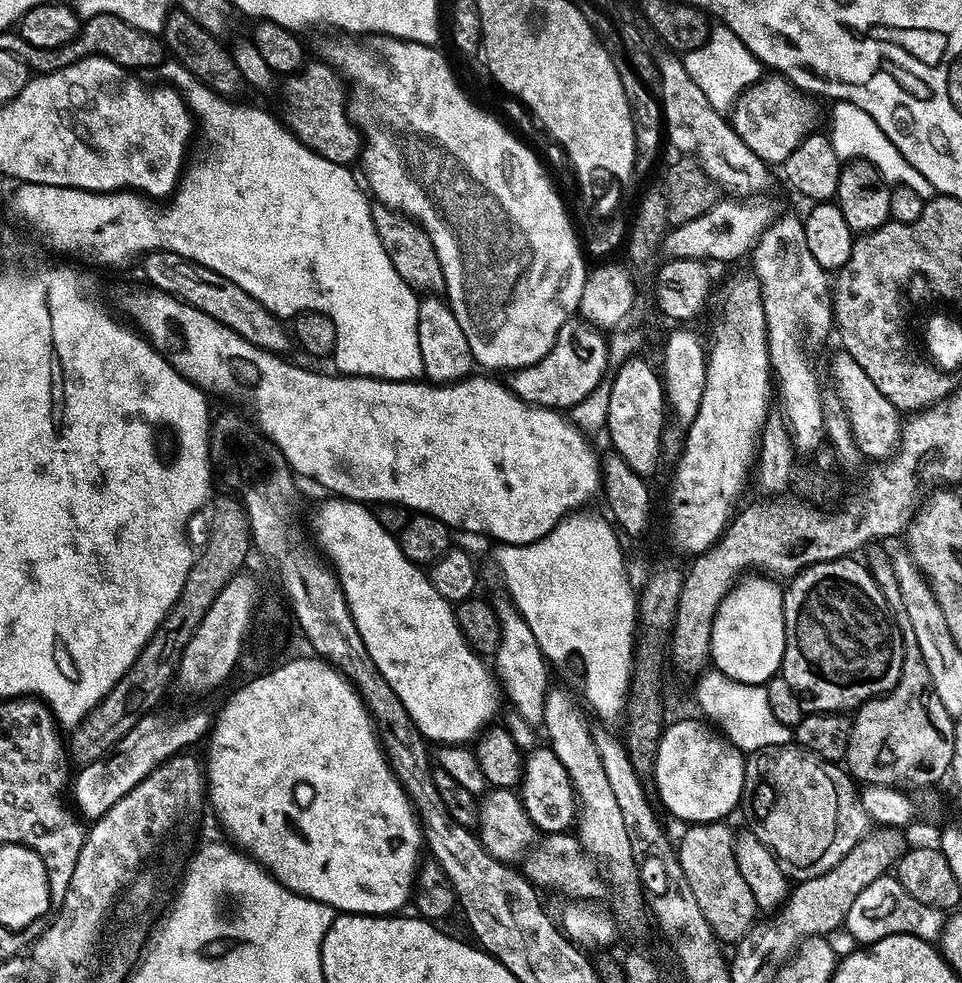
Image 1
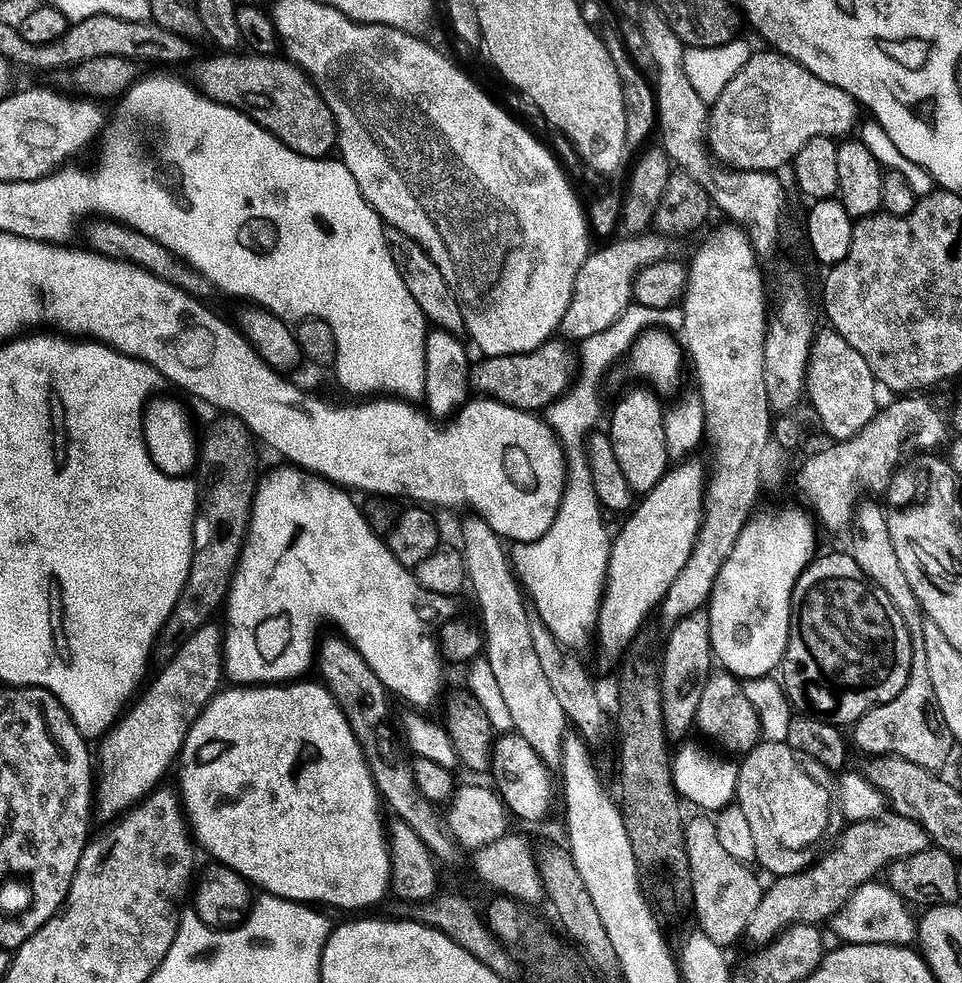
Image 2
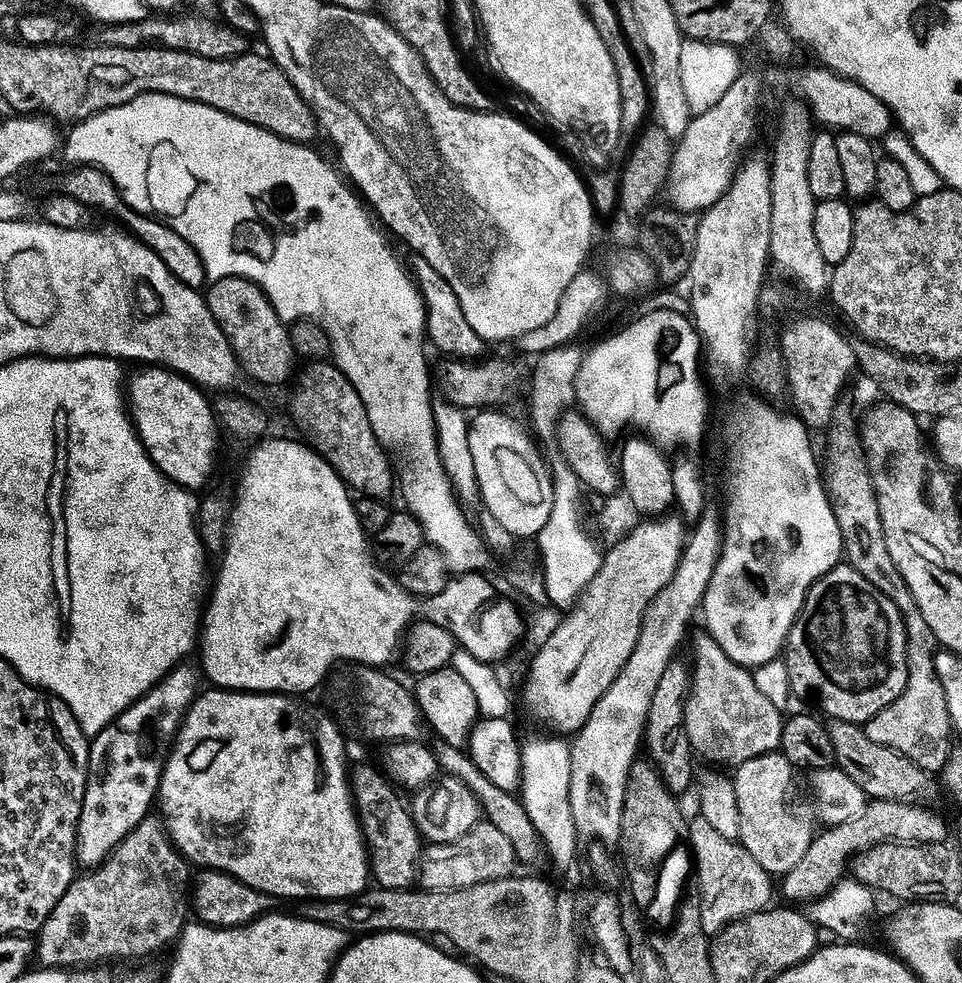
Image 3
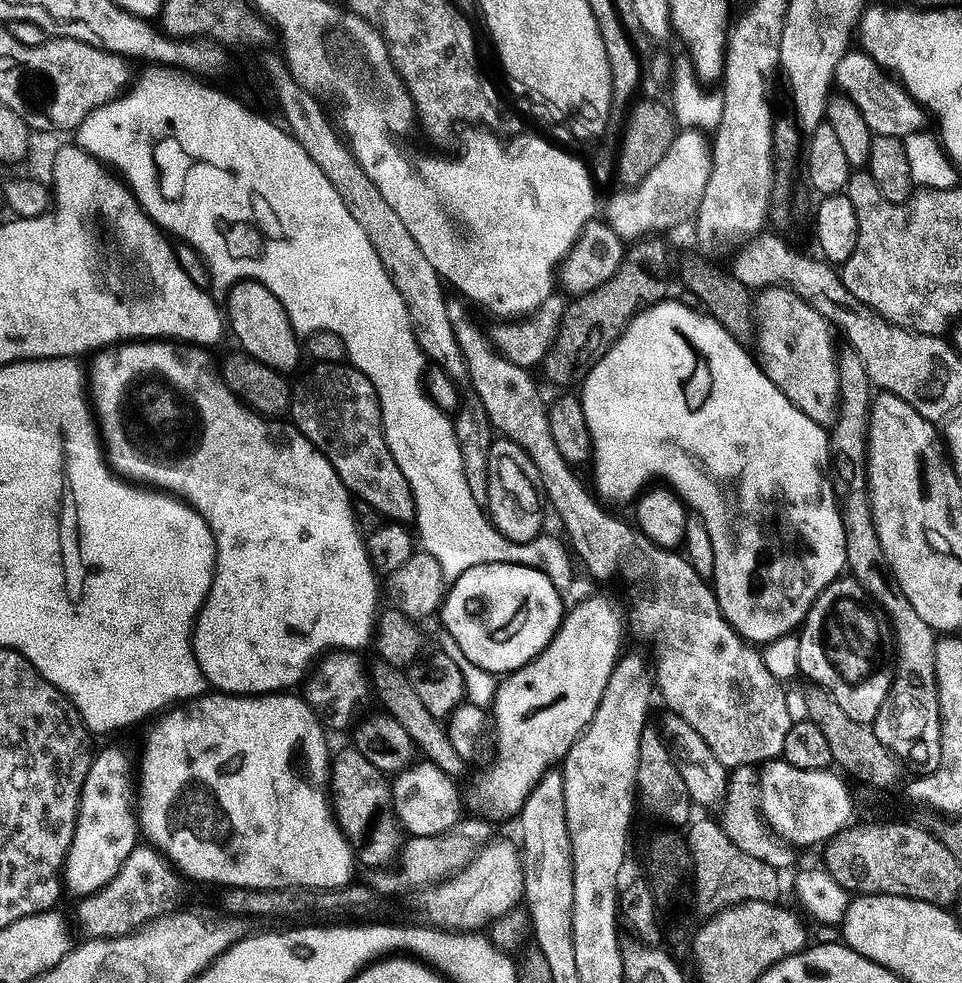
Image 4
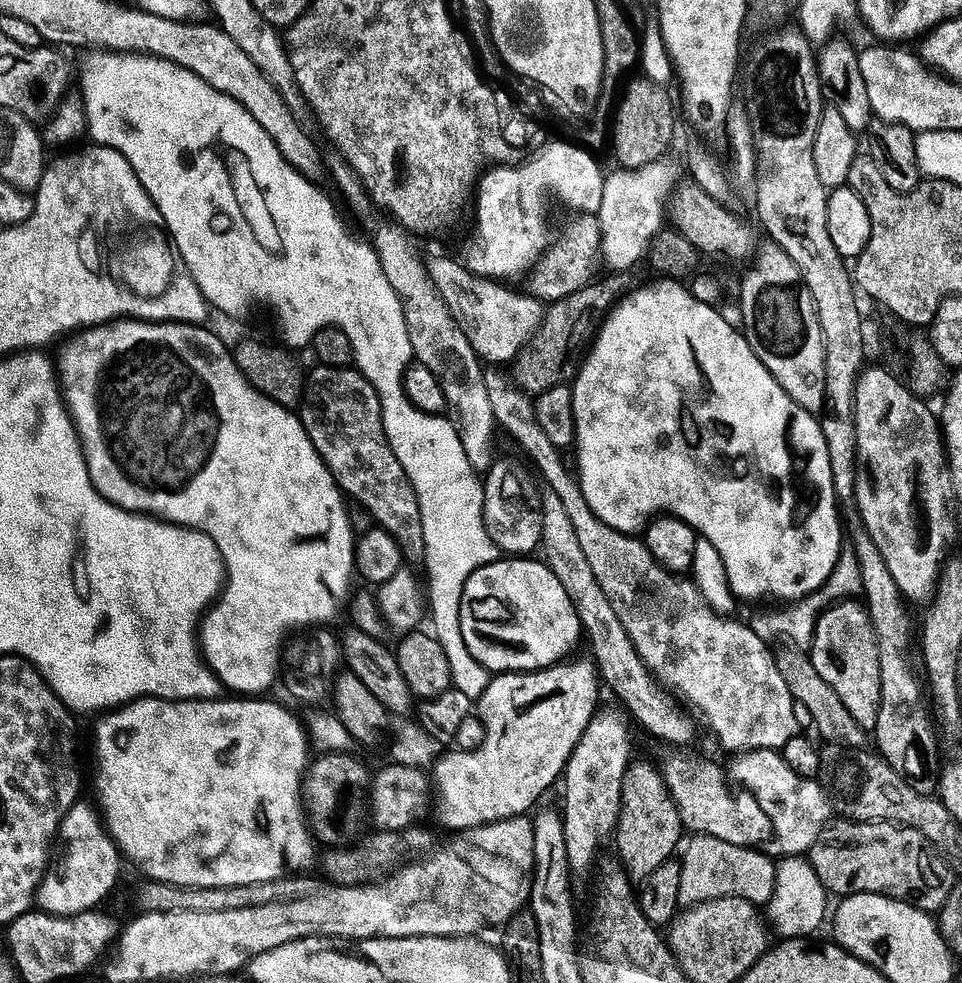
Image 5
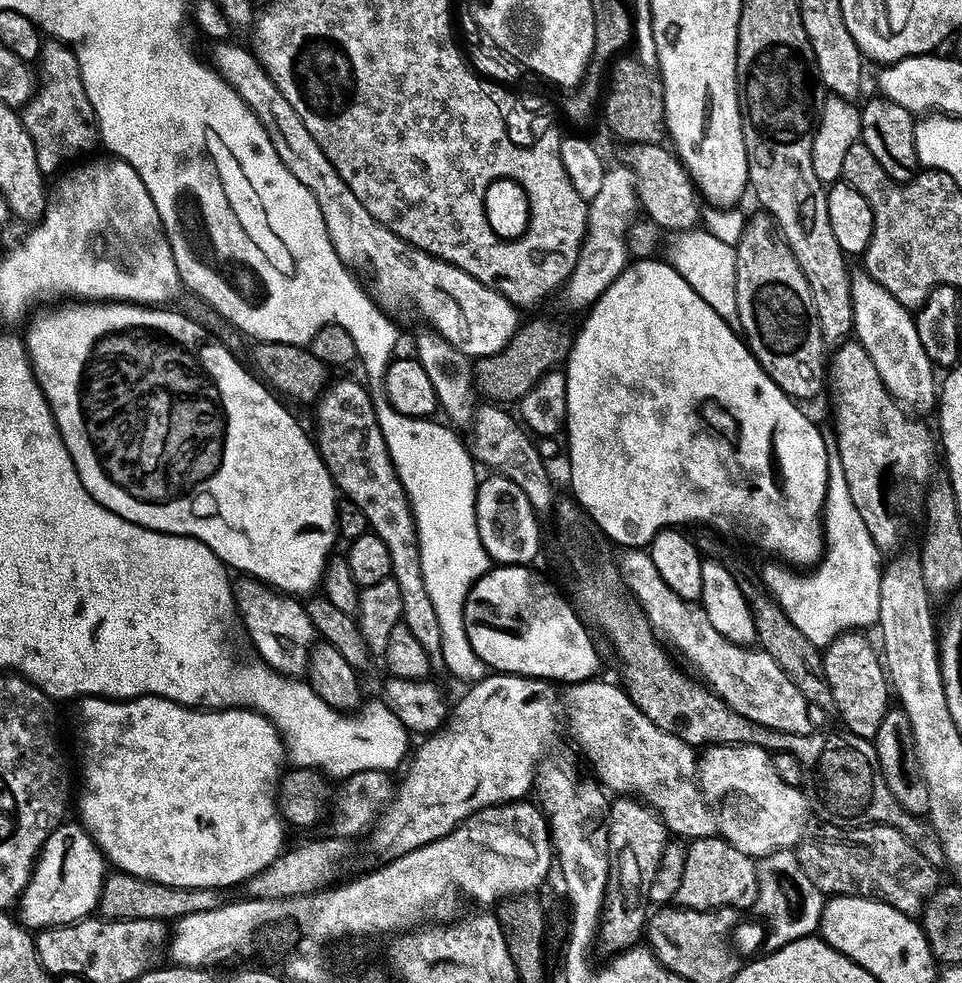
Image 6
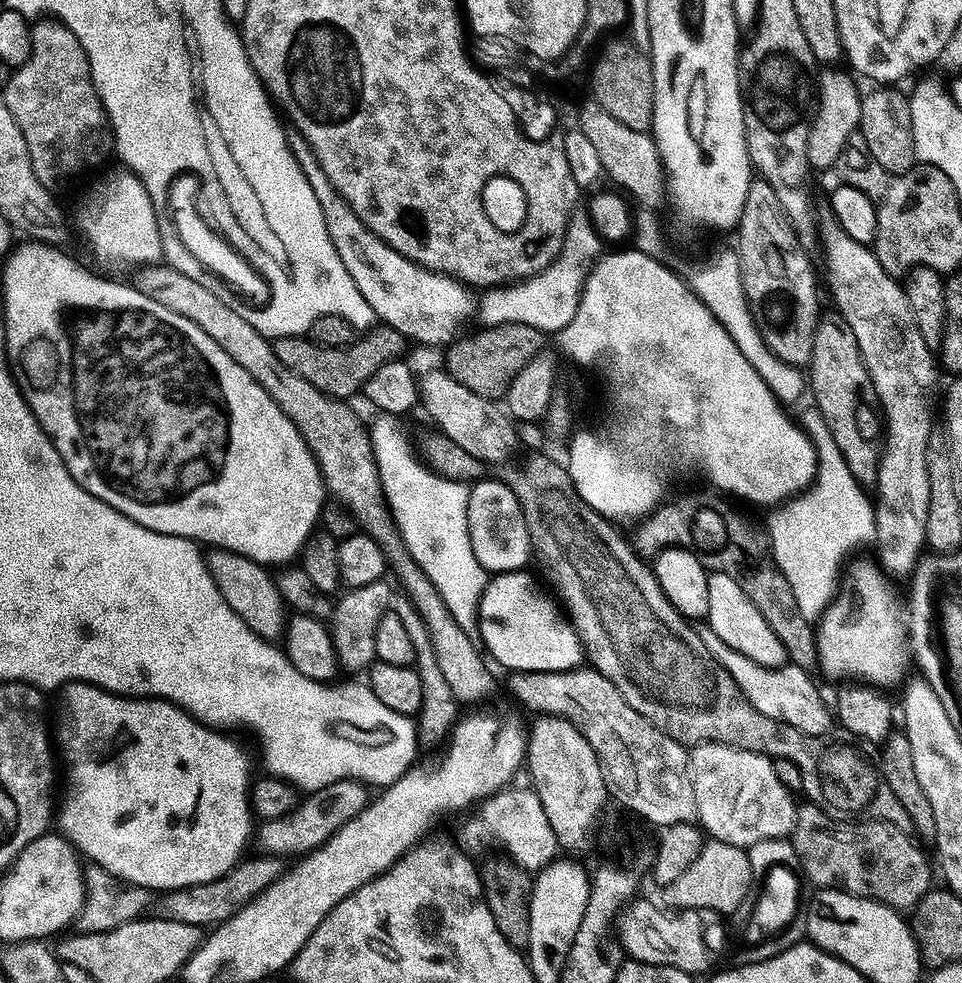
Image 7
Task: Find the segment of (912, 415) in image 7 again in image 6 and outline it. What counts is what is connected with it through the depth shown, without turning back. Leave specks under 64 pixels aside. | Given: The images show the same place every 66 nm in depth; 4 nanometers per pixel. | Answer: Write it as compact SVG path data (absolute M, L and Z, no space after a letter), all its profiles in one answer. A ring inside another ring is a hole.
M860 270L858 274L853 275L852 279L852 311L850 313L850 324L856 327L855 339L867 350L874 366L878 366L878 374L882 378L887 395L892 396L895 400L900 401L901 405L909 409L917 408L920 412L928 412L937 407L938 404L938 378L936 382L937 369L933 362L926 354L926 349L922 346L922 341L918 336L918 326L916 317L909 309L894 298L874 278L870 278L867 272Z

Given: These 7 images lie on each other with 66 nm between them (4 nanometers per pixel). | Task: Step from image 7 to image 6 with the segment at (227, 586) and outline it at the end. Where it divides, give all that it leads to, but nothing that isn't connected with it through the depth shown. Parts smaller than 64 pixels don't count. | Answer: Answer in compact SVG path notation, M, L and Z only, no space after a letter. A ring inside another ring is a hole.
M244 578L241 581L241 584L237 583L234 588L234 608L239 619L240 616L244 619L244 628L248 631L248 636L252 639L257 654L260 655L257 657L282 676L289 678L307 677L310 672L312 649L318 643L318 635L314 622L307 617L305 605L299 599L281 594L276 589L269 588L267 584L261 584L258 580Z

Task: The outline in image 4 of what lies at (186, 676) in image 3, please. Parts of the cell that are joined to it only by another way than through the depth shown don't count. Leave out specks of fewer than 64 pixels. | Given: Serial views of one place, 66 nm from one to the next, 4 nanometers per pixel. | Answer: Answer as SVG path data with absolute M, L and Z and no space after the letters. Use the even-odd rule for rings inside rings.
M108 748L97 755L90 766L90 774L86 778L84 793L80 799L80 813L74 830L74 842L68 851L66 865L66 892L75 898L93 896L102 891L126 866L126 858L138 846L141 831L138 827L138 788L134 783L134 760L120 748Z

